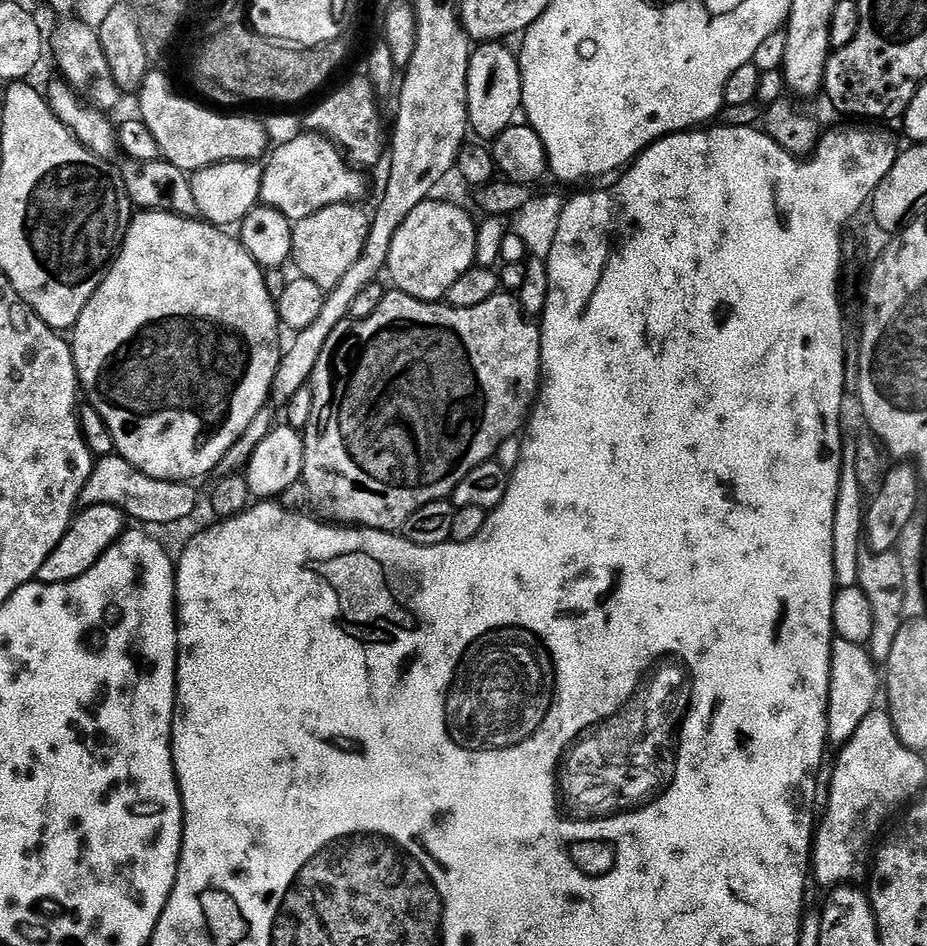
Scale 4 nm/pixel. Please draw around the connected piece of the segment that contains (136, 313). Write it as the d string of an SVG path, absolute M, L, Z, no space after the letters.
M137 211L132 217L132 225L128 228L124 244L105 271L102 286L94 290L94 298L86 302L86 310L82 310L75 328L70 332L72 357L80 387L86 400L88 396L87 403L98 410L102 422L110 430L115 455L126 458L130 466L142 470L142 474L150 478L197 482L203 476L210 475L224 459L229 459L231 448L246 433L254 416L269 403L268 396L270 400L273 395L272 384L276 381L282 355L280 315L276 312L275 299L266 290L265 269L257 264L235 235L228 235L232 234L199 218L175 216L169 212Z

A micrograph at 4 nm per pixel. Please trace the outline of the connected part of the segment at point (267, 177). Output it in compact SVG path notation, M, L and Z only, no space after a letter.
M298 135L292 142L273 147L267 160L268 164L263 165L260 199L293 222L310 218L326 206L359 201L364 188L361 173L349 166L339 149L322 135Z

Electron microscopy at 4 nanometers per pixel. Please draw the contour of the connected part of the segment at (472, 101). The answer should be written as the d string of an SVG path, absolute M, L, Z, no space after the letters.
M484 42L473 47L468 63L468 127L484 142L495 141L497 136L513 127L512 120L521 111L522 74L517 53L508 49L504 42Z

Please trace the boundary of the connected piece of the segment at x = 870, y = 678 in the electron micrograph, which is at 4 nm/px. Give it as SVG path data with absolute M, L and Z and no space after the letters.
M833 639L828 695L828 739L833 745L843 746L854 730L862 726L862 718L866 718L877 707L876 695L882 692L882 676L876 672L879 672L878 665L869 656L865 645Z

